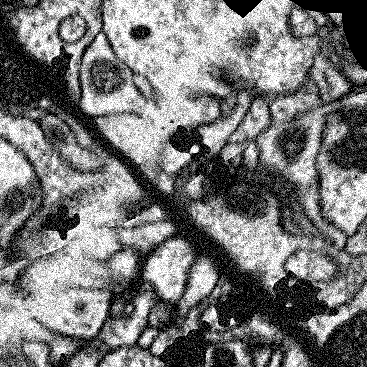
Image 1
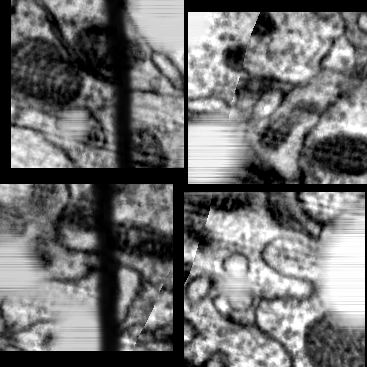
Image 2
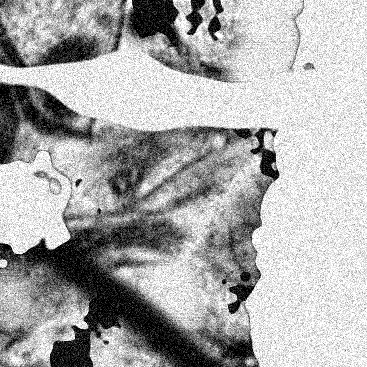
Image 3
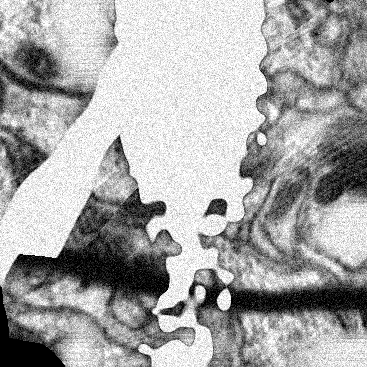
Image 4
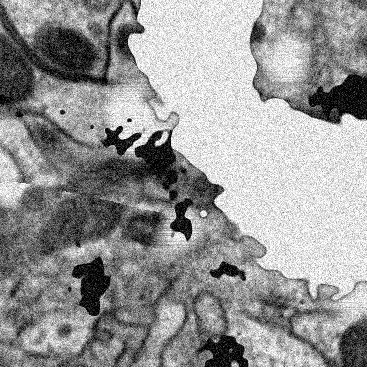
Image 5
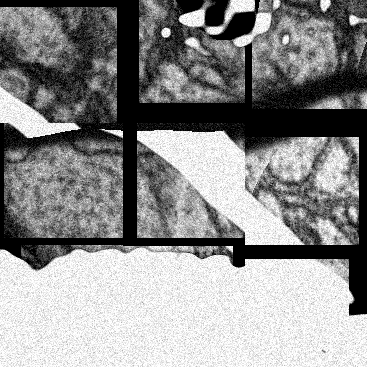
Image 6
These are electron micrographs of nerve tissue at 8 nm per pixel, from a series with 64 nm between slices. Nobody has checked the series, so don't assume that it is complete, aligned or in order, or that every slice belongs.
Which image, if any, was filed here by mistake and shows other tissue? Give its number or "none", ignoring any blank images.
6

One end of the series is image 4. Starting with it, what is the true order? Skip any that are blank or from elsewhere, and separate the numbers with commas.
4, 3, 5, 1, 2

